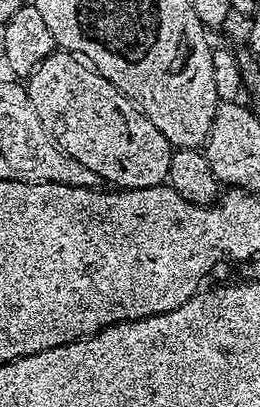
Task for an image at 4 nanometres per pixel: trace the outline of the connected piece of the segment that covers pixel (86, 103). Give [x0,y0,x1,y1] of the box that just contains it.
[26,49,173,190]

